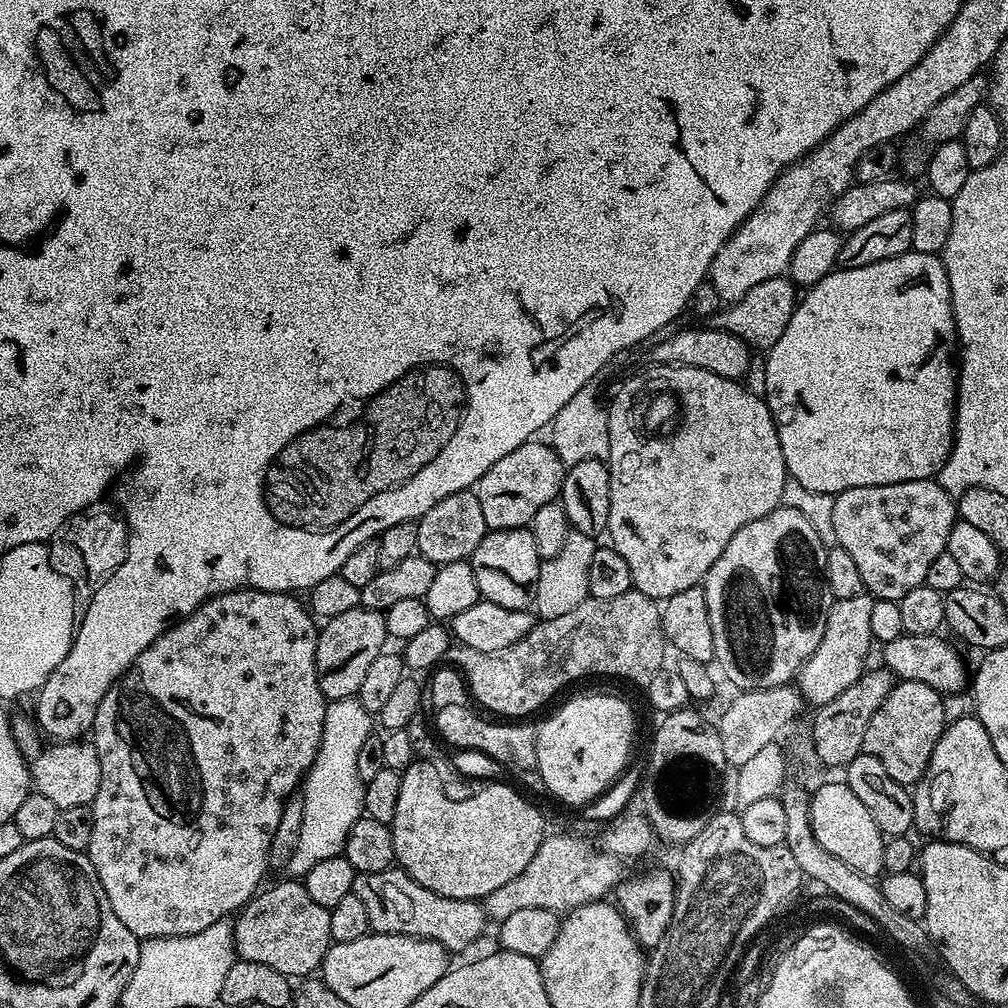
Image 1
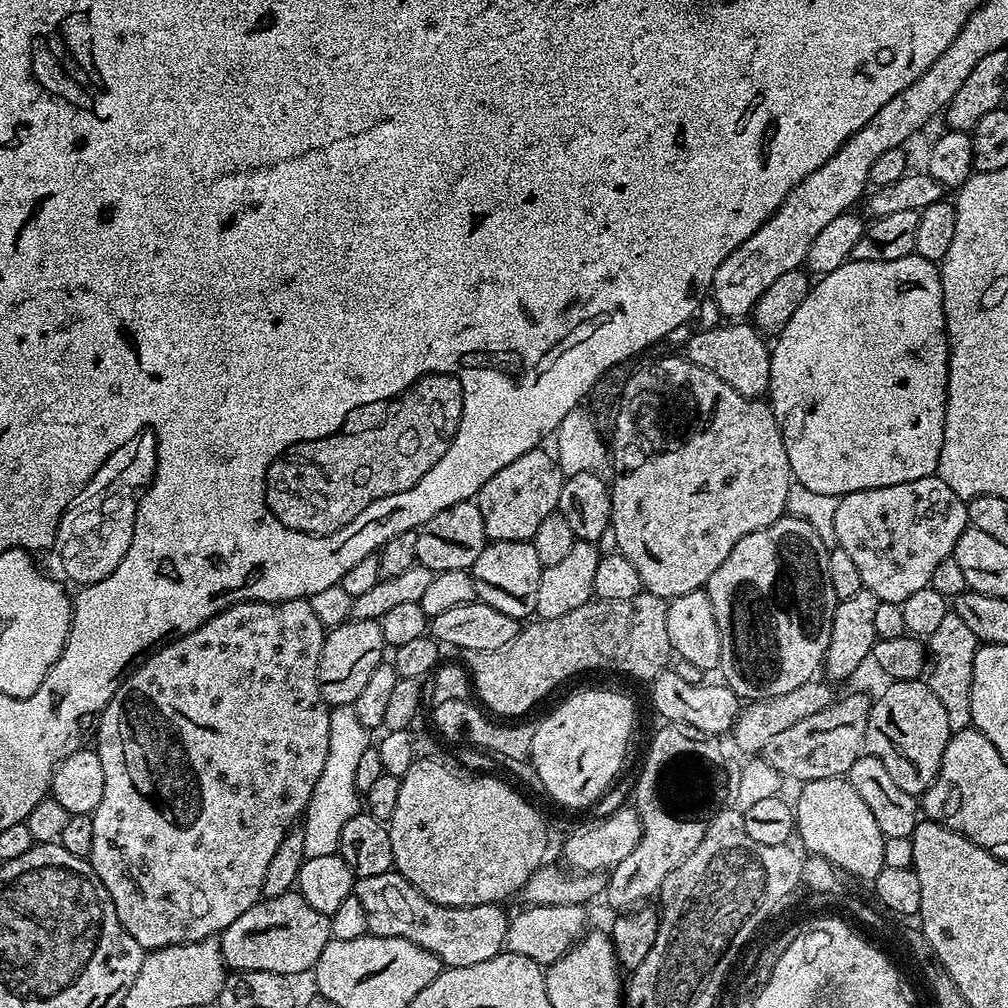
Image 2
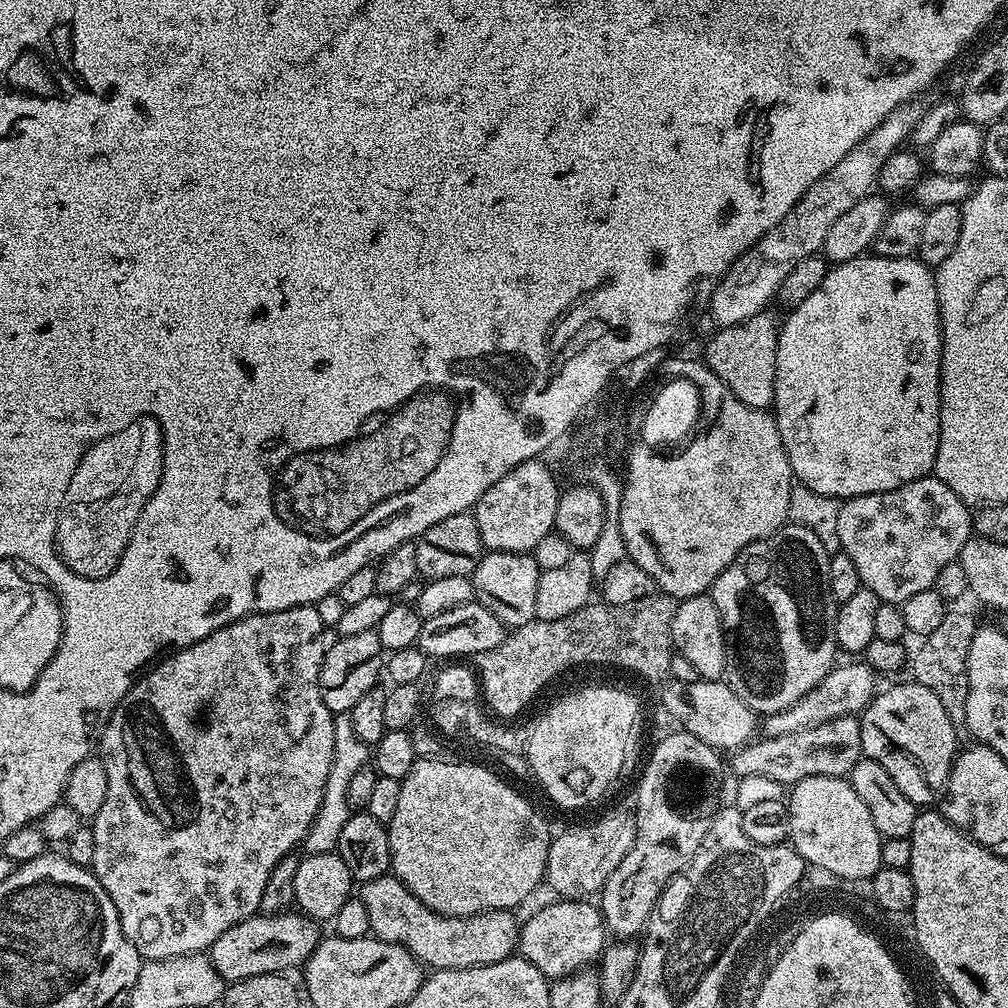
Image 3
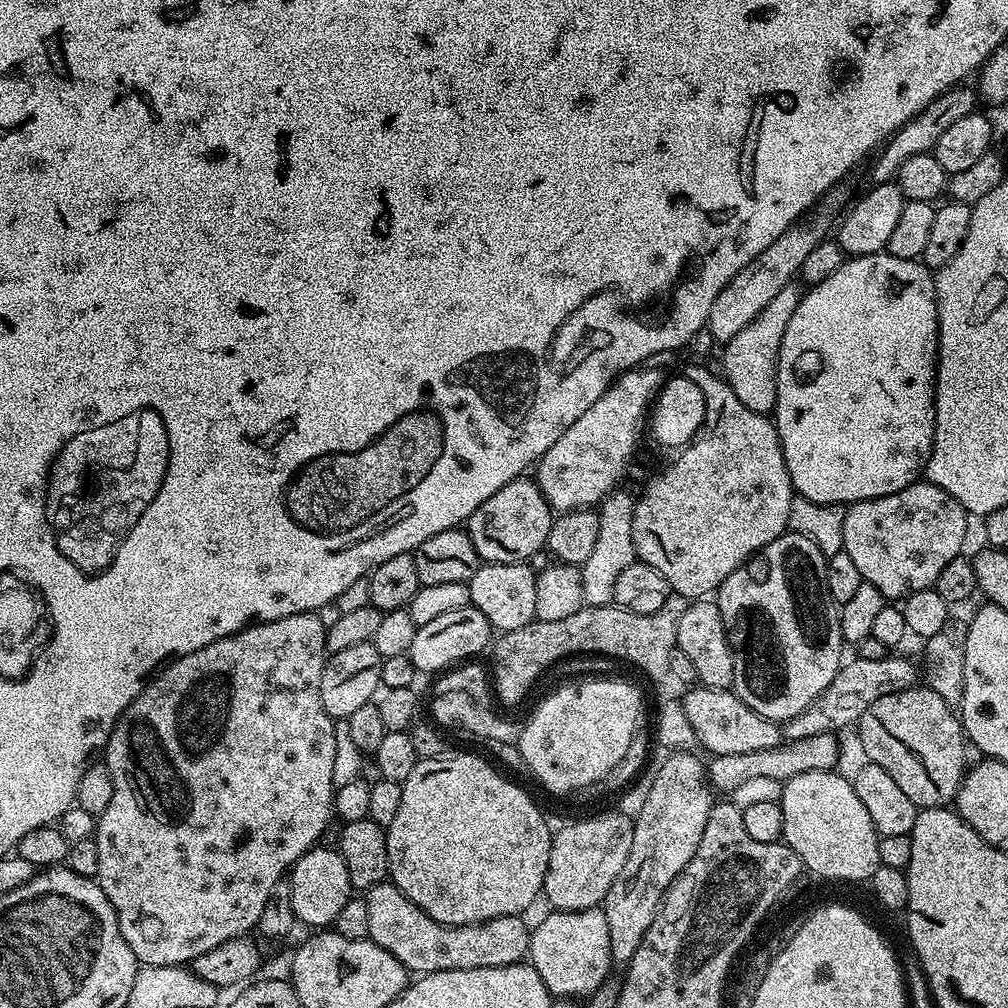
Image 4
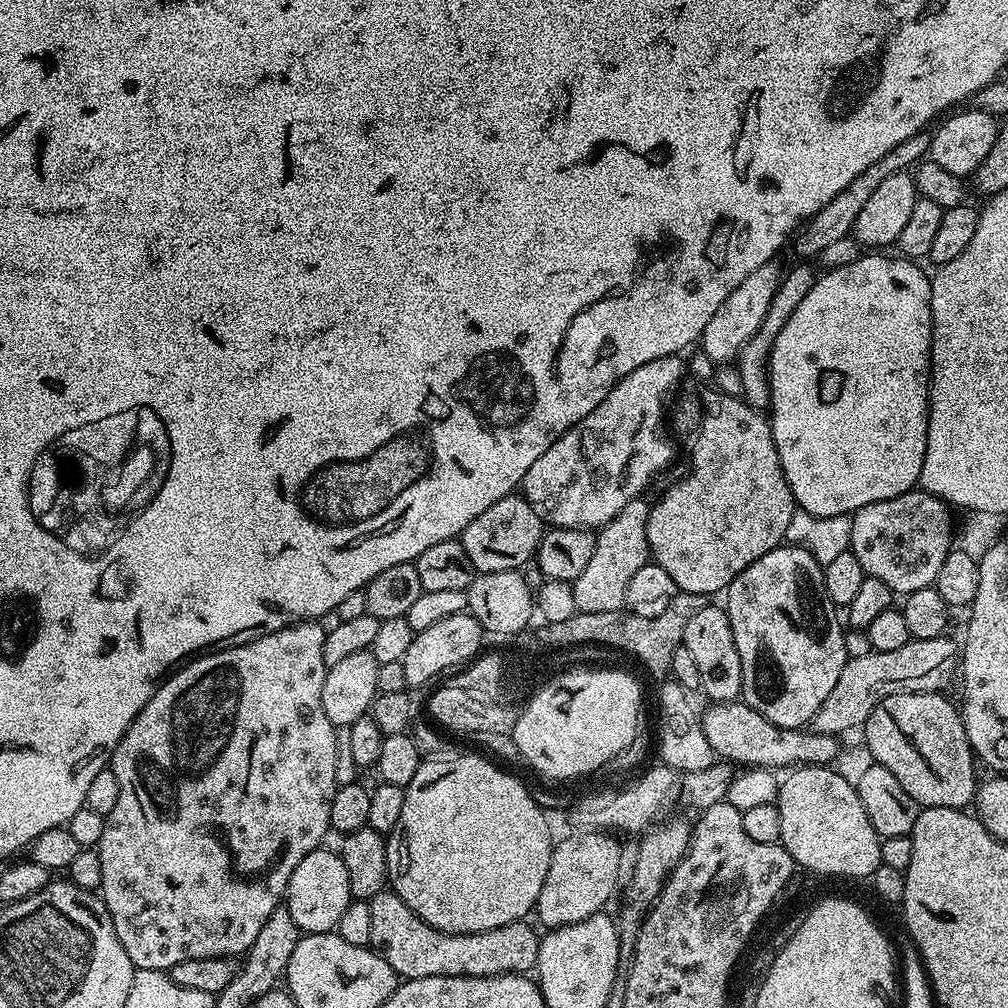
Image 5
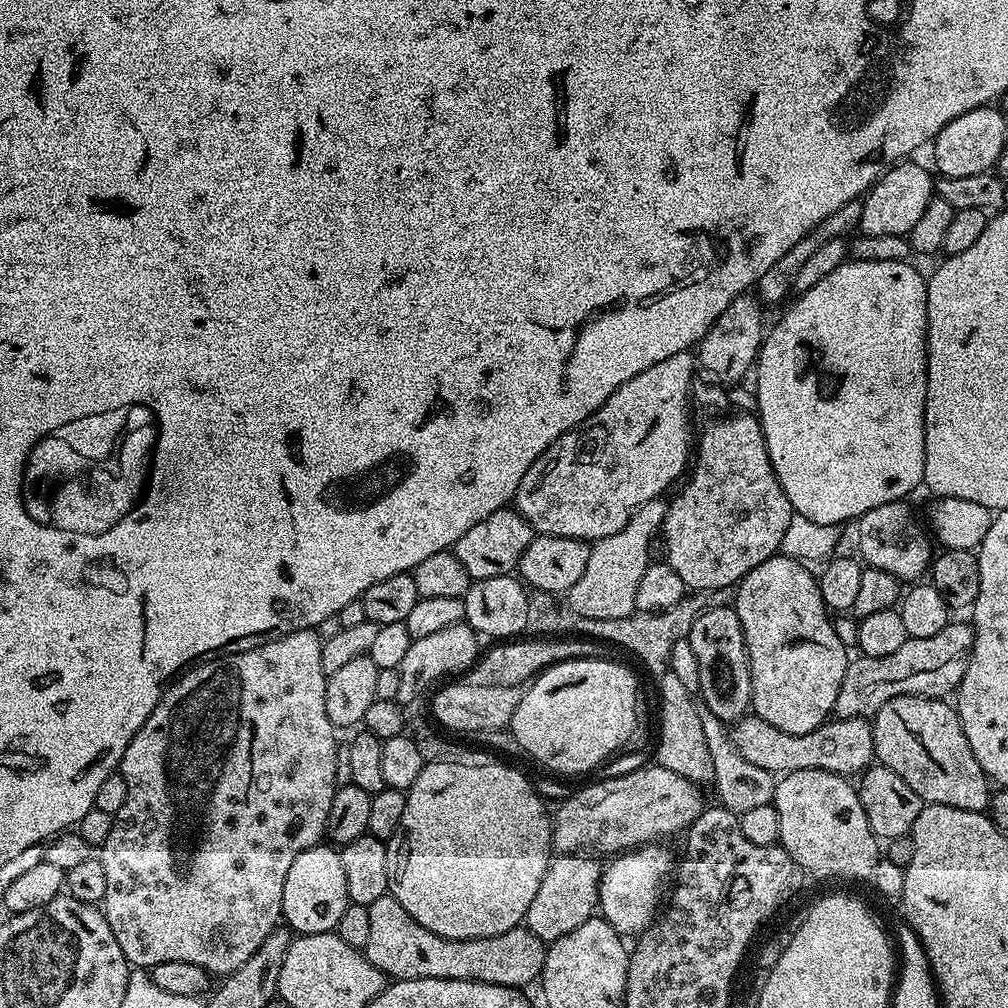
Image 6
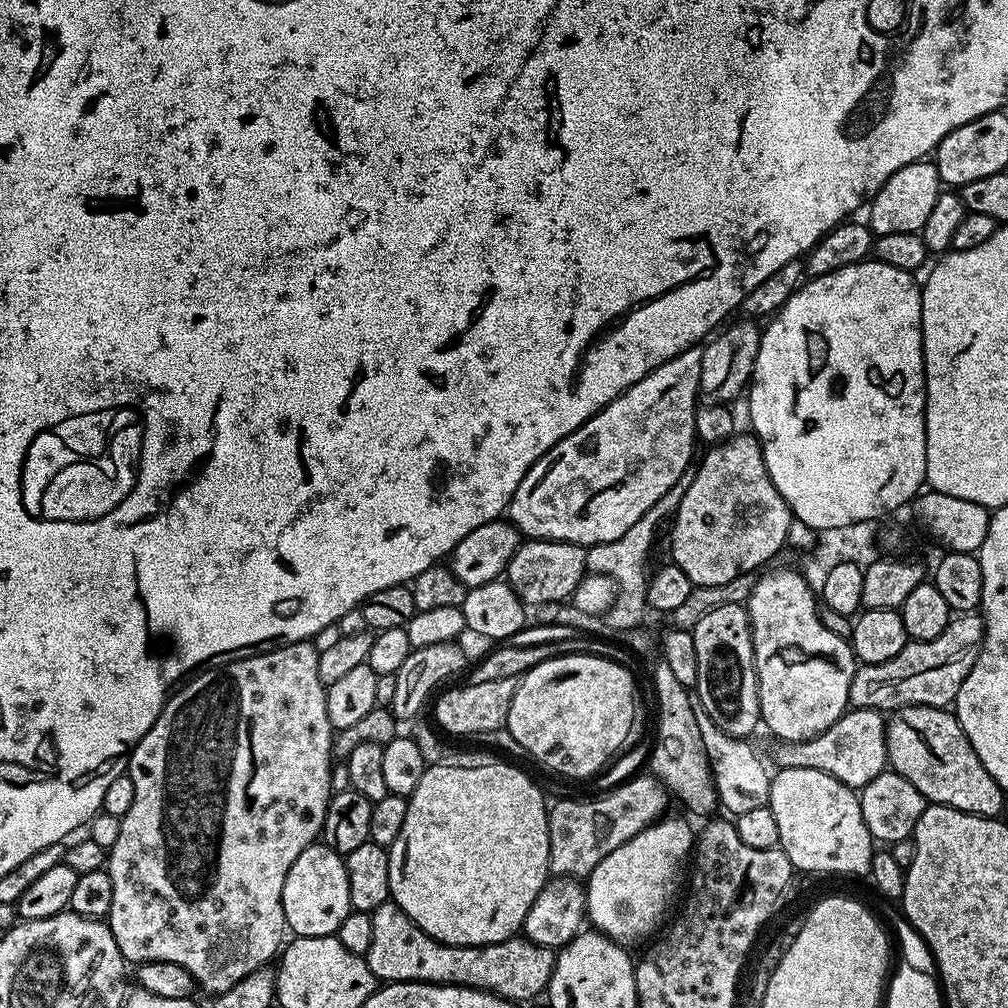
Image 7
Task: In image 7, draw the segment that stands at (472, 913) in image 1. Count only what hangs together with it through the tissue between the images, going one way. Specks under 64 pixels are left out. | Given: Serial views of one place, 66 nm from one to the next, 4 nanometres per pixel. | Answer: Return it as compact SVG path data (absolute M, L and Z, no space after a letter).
M391 902L378 906L370 915L374 934L370 938L366 959L377 981L460 984L463 988L494 992L513 1002L534 999L547 989L550 982L556 952L526 938L503 940L481 948L459 948L439 944L427 936L400 907Z

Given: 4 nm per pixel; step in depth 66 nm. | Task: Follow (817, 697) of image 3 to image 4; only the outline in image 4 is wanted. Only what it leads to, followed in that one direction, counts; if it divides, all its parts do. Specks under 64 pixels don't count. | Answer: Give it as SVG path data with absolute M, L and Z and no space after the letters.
M888 654L878 661L866 661L853 658L838 670L834 682L826 686L826 690L802 714L783 721L782 736L785 741L801 740L818 734L840 734L843 728L848 728L857 723L860 715L869 708L878 698L882 698L891 692L900 692L903 688L913 687L917 683L916 668L908 660L896 656L900 654Z

